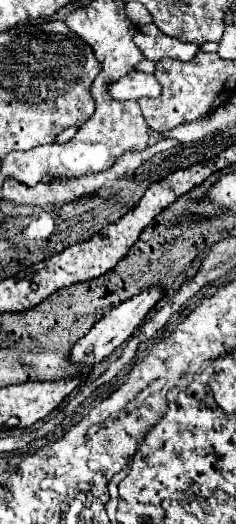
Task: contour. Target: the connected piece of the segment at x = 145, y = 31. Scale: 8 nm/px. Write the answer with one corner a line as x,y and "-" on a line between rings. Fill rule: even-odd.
154,24
142,26
134,36
134,44
142,48
142,54
146,56
146,60
152,60
152,62
158,62
162,58
176,58
176,60
190,62
200,52
198,44
190,44
190,42
182,42
178,38
166,36

